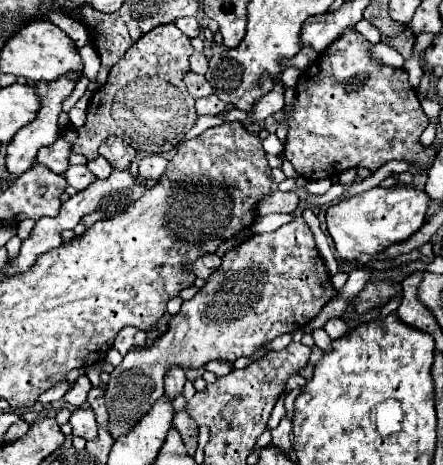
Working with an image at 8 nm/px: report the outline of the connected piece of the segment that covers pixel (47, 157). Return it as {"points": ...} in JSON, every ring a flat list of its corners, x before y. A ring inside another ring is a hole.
{"points":[[62,136,54,142,54,146,42,148,38,152,38,162,46,164,54,174,64,174,68,170,68,158,72,154,72,144,66,142]]}

